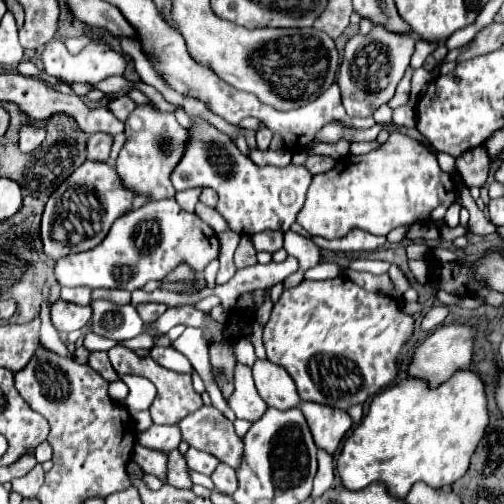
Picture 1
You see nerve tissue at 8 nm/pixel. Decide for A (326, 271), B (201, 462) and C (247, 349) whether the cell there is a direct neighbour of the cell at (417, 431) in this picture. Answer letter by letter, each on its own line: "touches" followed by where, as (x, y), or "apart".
A: apart
B: apart
C: apart

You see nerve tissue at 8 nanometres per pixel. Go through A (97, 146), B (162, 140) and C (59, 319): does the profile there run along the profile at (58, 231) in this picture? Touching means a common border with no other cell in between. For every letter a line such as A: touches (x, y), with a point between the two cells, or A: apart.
A: touches (96, 161)
B: touches (121, 181)
C: apart

